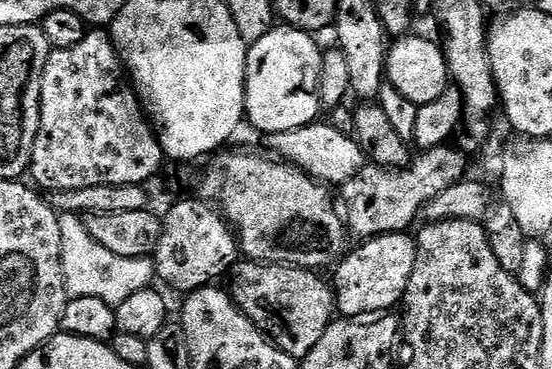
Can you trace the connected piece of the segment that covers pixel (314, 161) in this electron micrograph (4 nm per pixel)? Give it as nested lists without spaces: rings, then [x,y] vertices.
[[[314,122],[299,130],[274,132],[268,137],[270,153],[276,154],[287,164],[308,173],[313,179],[321,181],[326,186],[346,184],[359,170],[365,167],[367,157],[365,151],[357,145],[356,139],[347,133],[341,133],[329,122]]]

